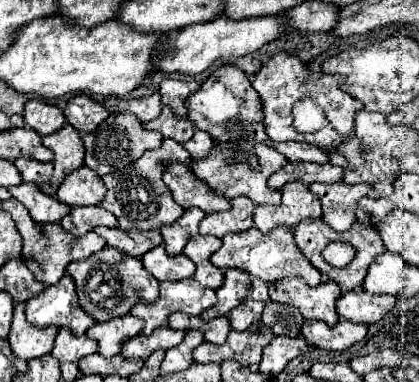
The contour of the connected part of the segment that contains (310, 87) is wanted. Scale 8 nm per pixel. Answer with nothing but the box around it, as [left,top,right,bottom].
[252,53,364,167]

